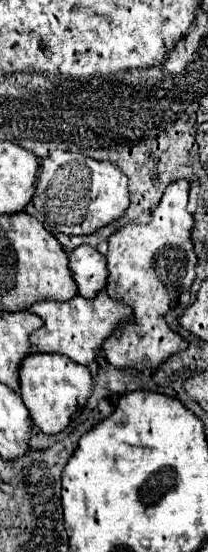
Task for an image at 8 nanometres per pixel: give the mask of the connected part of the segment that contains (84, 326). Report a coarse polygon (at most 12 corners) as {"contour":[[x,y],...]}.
{"contour":[[93,299],[39,301],[33,351],[95,361],[131,307]]}

